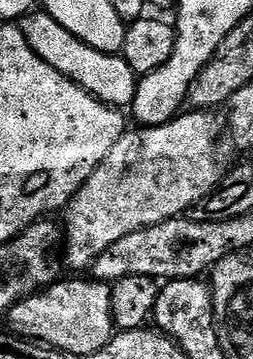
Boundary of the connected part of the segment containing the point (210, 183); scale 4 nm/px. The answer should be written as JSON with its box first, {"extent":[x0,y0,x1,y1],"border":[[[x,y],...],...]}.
{"extent":[63,111,223,270],"border":[[[185,111],[165,125],[133,127],[121,136],[119,143],[111,147],[107,159],[95,167],[87,183],[79,187],[64,210],[63,249],[65,245],[65,261],[71,268],[88,270],[93,261],[99,259],[107,247],[111,247],[111,243],[155,223],[188,214],[195,203],[216,191],[223,176],[220,157],[223,121],[217,116],[213,111]]]}

